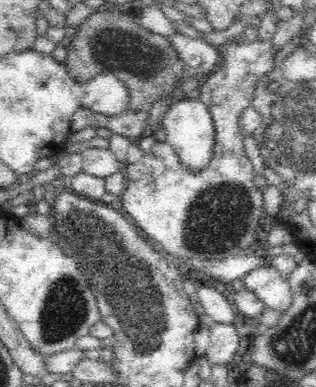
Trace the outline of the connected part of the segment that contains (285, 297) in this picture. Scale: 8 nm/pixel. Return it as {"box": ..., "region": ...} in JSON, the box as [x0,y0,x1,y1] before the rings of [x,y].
{"box":[241,265,291,312],"region":[[[273,265],[254,269],[241,279],[243,286],[249,289],[264,303],[277,312],[286,311],[291,305],[291,289],[286,280]]]}

